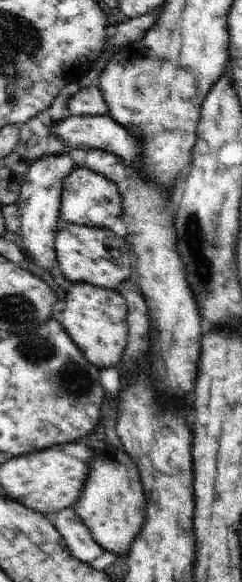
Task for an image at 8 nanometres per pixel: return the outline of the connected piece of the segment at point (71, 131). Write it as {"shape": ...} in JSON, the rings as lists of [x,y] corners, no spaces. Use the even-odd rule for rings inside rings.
{"shape":[[[109,114],[101,116],[71,115],[53,125],[53,131],[63,139],[65,149],[107,151],[119,155],[125,163],[139,161],[139,145],[123,125]]]}

